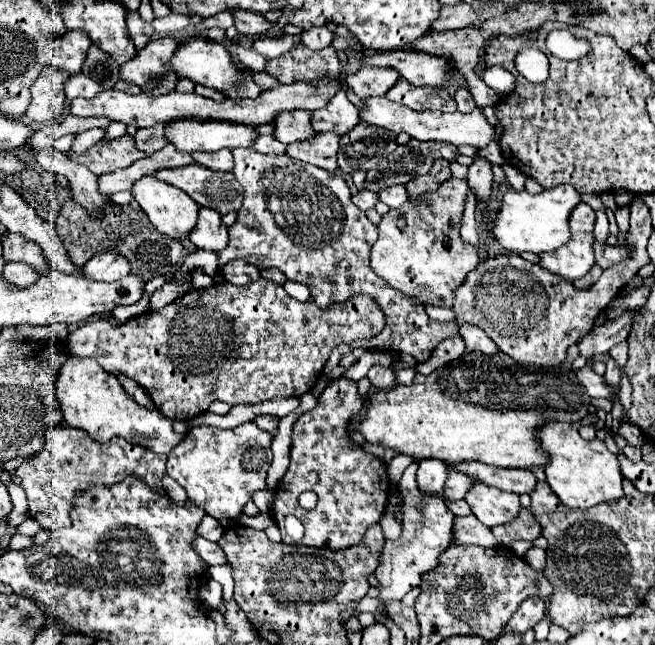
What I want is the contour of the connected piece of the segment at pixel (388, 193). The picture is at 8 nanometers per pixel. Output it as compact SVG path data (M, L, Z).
M391 185L383 191L379 191L379 201L389 205L389 207L397 207L399 203L405 203L407 201L407 193L405 193L405 187L403 185Z

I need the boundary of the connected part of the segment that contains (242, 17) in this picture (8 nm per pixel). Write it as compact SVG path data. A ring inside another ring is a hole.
M233 9L231 15L235 17L235 27L241 35L263 37L271 29L269 21L259 13L251 13L251 11L245 11L245 9Z

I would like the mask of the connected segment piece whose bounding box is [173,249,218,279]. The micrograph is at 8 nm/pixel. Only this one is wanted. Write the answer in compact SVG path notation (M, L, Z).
M195 249L190 253L182 266L175 272L174 279L183 279L185 273L193 267L201 268L207 275L213 277L218 270L218 257L216 252Z

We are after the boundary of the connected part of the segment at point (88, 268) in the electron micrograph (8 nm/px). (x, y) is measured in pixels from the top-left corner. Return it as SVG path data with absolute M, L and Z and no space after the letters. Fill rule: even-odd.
M107 251L107 253L97 253L93 259L89 259L81 269L81 275L93 281L117 281L119 277L125 277L129 271L131 269L125 257Z

